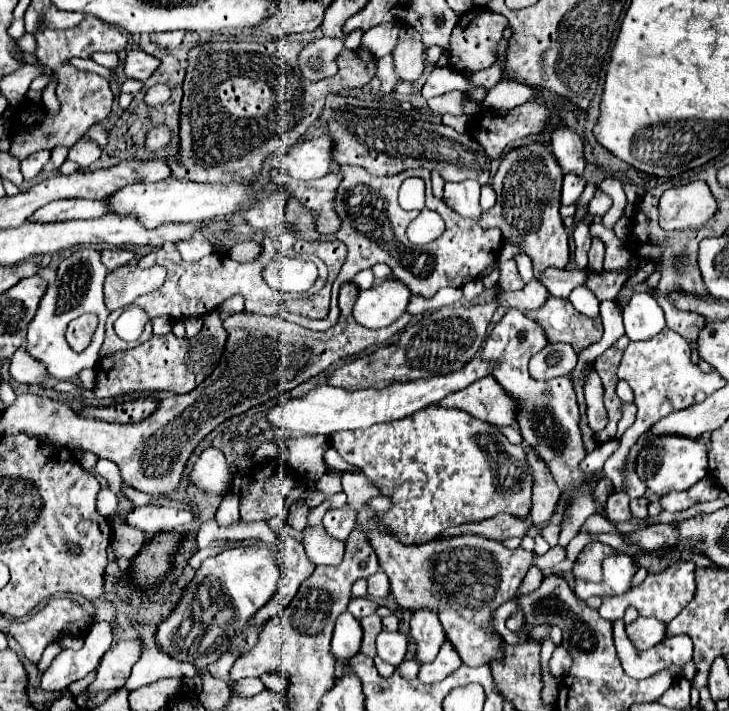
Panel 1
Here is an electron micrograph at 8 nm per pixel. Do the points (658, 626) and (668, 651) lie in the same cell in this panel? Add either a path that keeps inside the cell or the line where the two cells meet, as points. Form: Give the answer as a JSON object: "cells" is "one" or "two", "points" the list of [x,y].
{"cells":"two","points":[[625,625],[628,639],[640,651],[655,647],[666,638]]}

